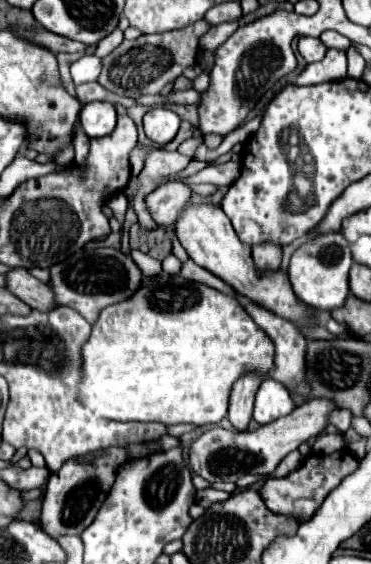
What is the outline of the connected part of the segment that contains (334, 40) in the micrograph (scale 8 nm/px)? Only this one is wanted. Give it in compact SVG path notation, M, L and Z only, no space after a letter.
M327 30L327 32L323 32L319 38L321 38L321 42L323 42L327 48L347 50L347 48L351 46L351 40L349 40L349 38L345 38L345 36L341 36L339 32L333 32L333 30Z

